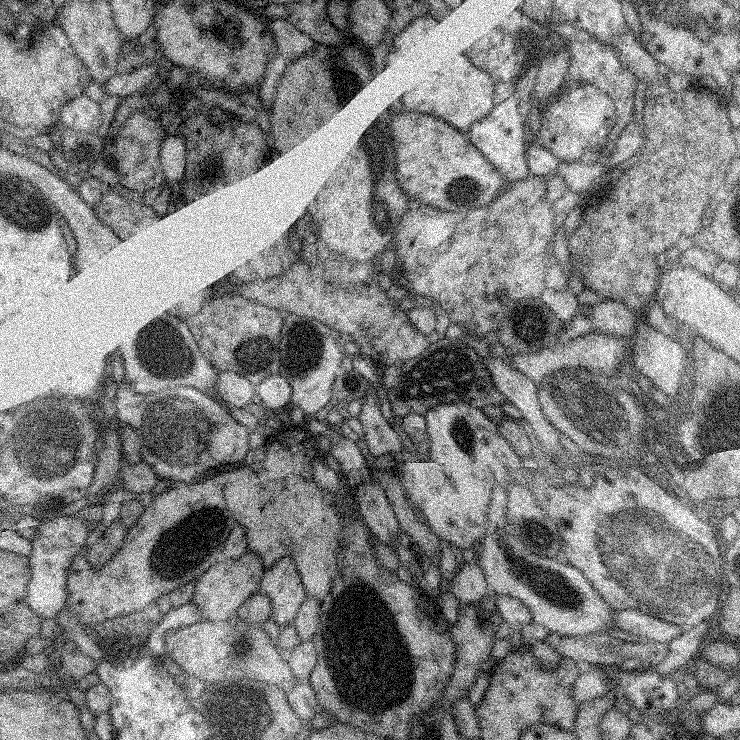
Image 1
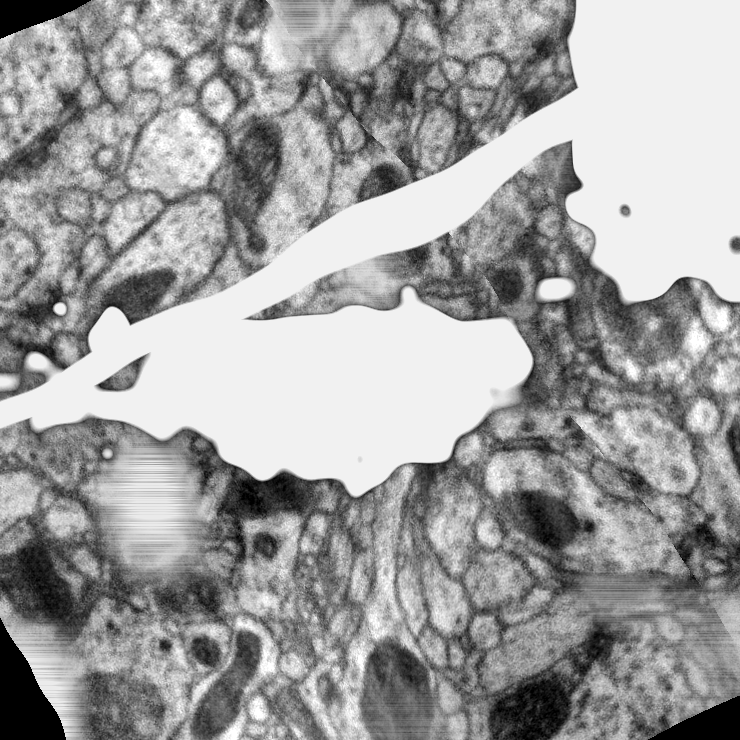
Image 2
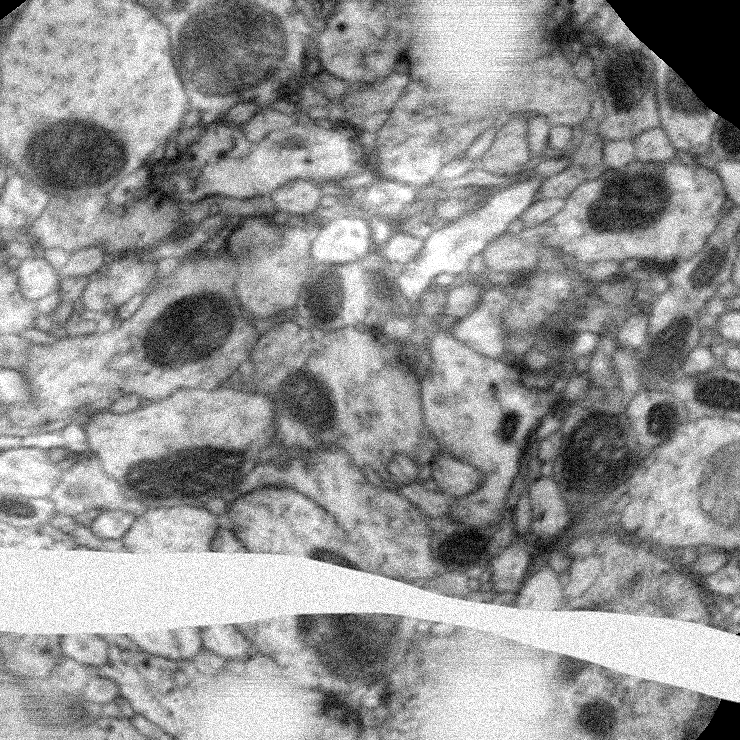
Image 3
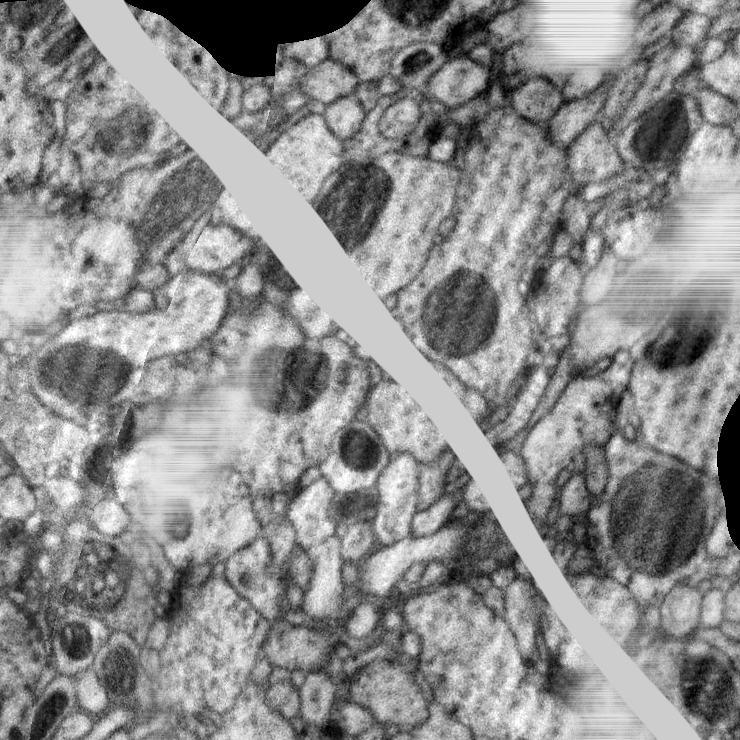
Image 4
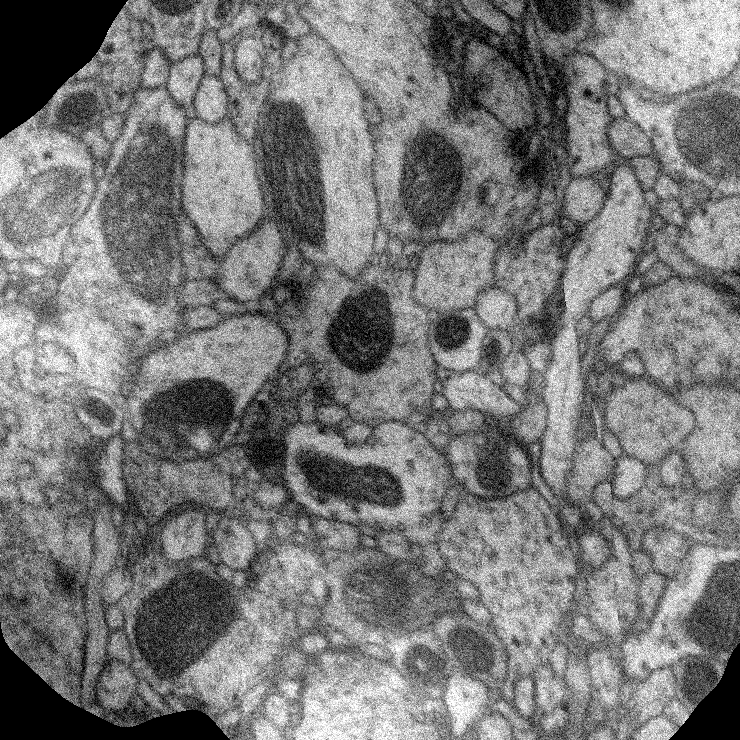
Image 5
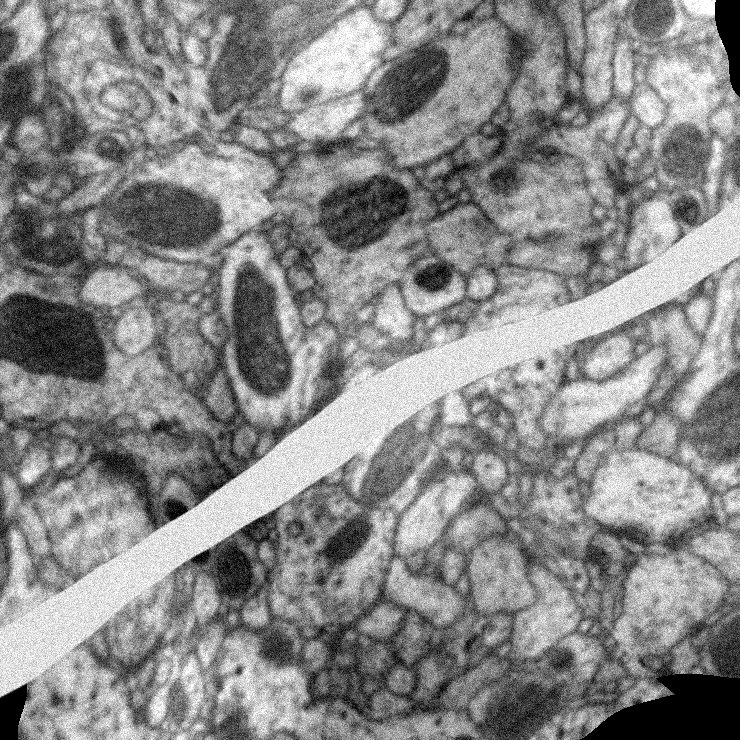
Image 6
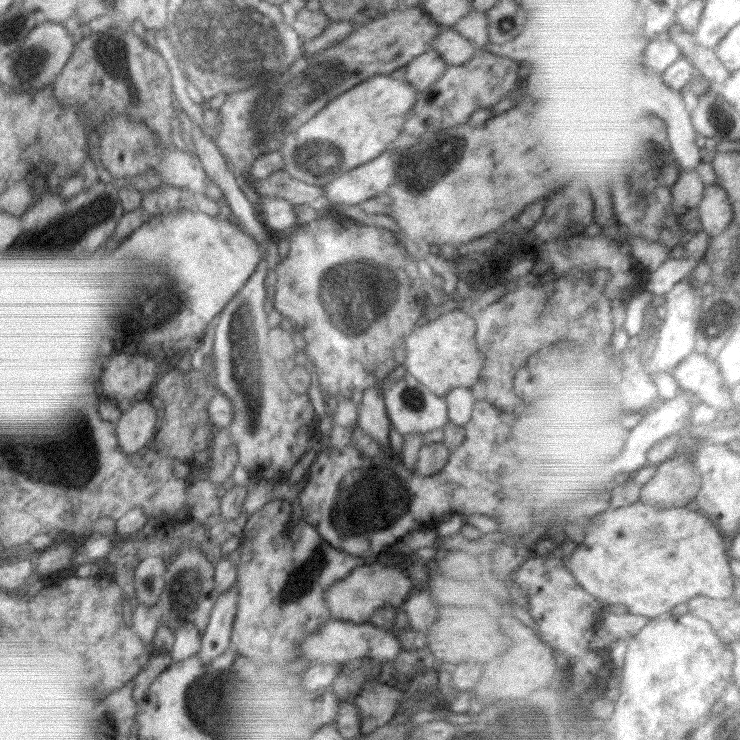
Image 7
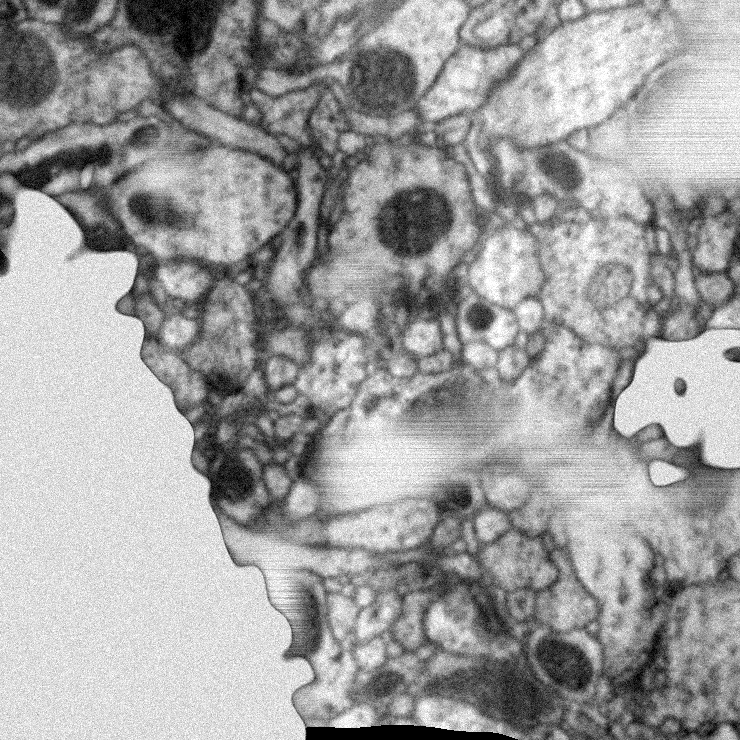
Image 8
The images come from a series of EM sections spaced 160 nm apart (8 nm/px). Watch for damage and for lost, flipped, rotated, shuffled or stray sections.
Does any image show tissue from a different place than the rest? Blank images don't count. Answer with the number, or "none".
none

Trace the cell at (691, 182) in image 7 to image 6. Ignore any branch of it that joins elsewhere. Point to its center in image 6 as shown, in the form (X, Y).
(594, 145)

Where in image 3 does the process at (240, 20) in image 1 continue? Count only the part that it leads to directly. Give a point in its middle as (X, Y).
(8, 386)

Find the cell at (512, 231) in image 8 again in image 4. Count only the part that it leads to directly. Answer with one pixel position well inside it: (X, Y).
(406, 419)

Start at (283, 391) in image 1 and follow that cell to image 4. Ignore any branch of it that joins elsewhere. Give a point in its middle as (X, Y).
(398, 492)

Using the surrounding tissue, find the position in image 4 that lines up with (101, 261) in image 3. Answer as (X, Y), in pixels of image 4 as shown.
(581, 302)

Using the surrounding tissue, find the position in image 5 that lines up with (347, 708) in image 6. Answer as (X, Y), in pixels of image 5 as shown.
(629, 630)

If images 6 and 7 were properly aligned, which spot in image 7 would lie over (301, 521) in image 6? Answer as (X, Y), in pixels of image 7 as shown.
(258, 545)

